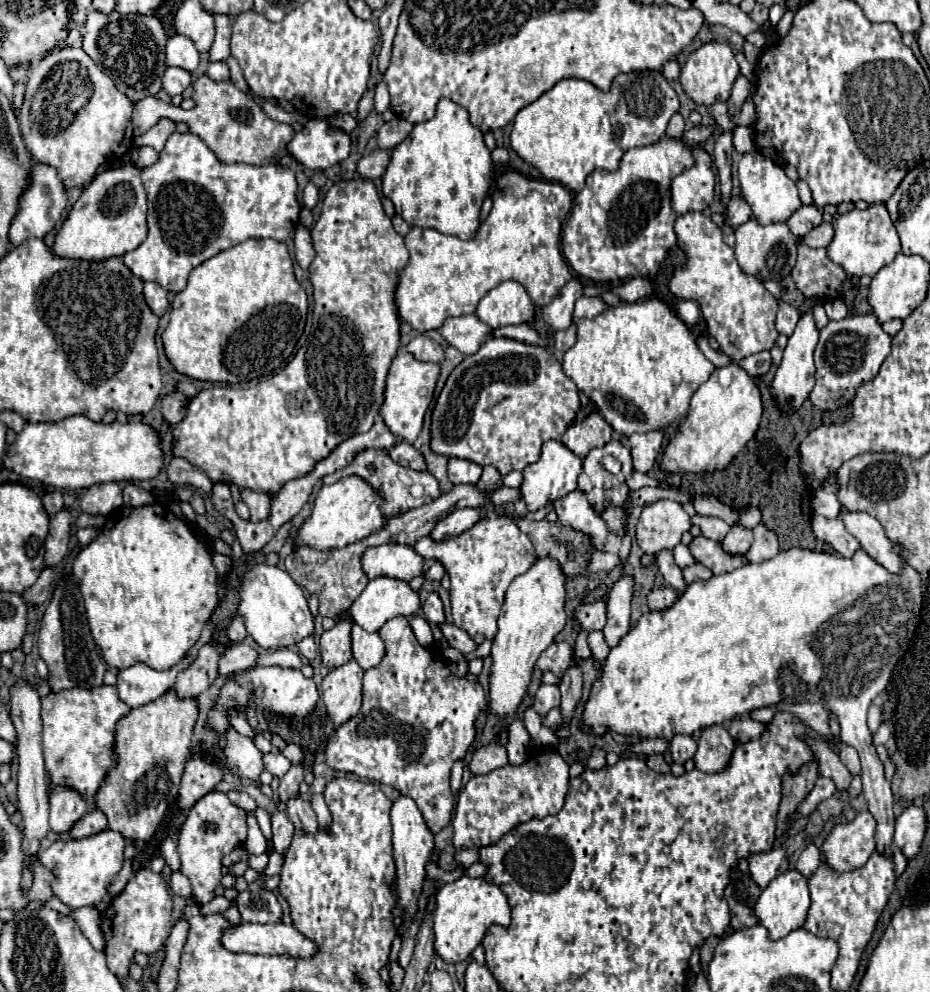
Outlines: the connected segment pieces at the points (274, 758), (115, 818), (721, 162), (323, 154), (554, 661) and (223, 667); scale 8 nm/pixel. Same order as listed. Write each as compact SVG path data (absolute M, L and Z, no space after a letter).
M268 753L268 755L264 755L264 763L266 763L266 769L268 769L272 775L276 775L278 779L282 779L284 773L290 769L290 761L288 761L282 753L278 753L278 755Z
M168 689L168 693L156 701L130 709L130 713L118 721L114 749L118 765L108 773L96 795L96 805L108 817L108 827L112 831L136 843L146 843L154 835L168 809L168 795L178 795L196 719L198 699L180 699L174 689Z
M722 131L716 137L716 149L714 149L714 165L718 169L718 177L720 177L720 191L724 201L728 201L730 189L732 189L732 181L730 181L730 153L732 153L732 131Z
M310 119L304 131L296 133L288 145L290 155L308 169L328 169L344 161L350 153L350 135L330 127L328 119Z
M564 641L552 643L538 659L536 659L536 669L540 671L552 671L558 679L564 677L566 669L570 667L570 657L572 657L572 647Z
M232 643L232 647L226 649L226 653L220 657L220 675L228 677L240 671L250 669L256 665L258 653L254 647L244 645L244 643Z

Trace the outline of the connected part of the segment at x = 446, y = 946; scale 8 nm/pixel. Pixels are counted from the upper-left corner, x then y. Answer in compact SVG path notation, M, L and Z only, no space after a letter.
M462 875L460 879L446 883L436 893L436 907L432 911L434 949L446 963L460 963L482 943L484 933L492 923L510 925L510 905L506 895L492 883Z

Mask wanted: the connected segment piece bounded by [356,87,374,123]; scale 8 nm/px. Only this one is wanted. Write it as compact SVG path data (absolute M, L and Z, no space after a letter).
M370 87L366 93L364 93L364 97L360 99L360 105L358 105L358 123L362 123L366 117L368 117L368 113L372 111L372 105L374 105L374 87Z

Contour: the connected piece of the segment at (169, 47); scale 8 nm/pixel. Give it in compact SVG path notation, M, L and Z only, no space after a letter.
M174 35L166 43L166 65L176 65L186 71L194 71L198 67L198 51L192 39L184 35Z

